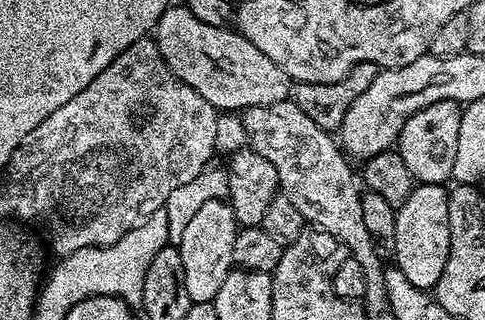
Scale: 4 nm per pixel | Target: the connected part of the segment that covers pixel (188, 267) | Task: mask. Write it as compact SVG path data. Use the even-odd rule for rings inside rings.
M224 198L209 200L195 210L179 244L183 257L183 281L187 285L190 304L212 303L215 293L219 293L223 286L227 273L234 270L231 249L235 249L238 230L239 224L233 206Z

